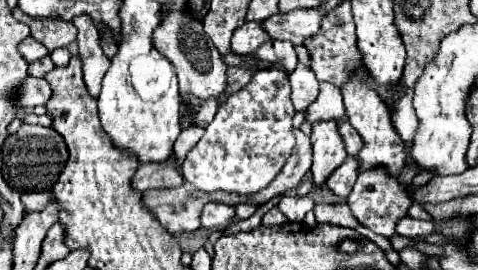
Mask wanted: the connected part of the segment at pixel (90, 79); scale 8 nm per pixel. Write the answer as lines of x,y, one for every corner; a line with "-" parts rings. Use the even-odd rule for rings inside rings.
88,16
74,18
74,26
78,28
78,46
80,46
84,82
90,96
98,98
100,88
102,88
102,78
110,66
110,60
102,52
98,30

